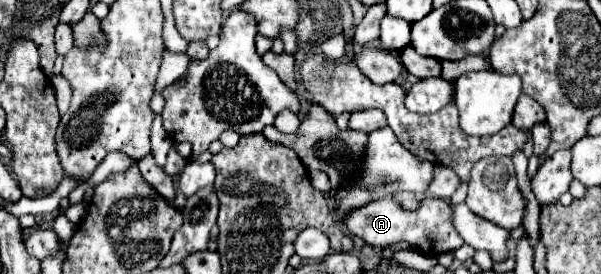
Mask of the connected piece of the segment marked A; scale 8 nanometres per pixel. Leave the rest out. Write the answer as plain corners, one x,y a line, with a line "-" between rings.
385,197
385,199
369,201
369,203
361,205
359,209
351,211
343,219
343,223
347,223
347,229
353,235
361,237
371,247
385,249
393,243
407,241
407,243
419,247
419,251
425,255
441,255
445,251
455,251
463,245
461,235
453,227
451,215
453,215
451,205
441,199
423,199
421,207
417,211
405,211
403,207
399,207
399,203
393,201
393,197

